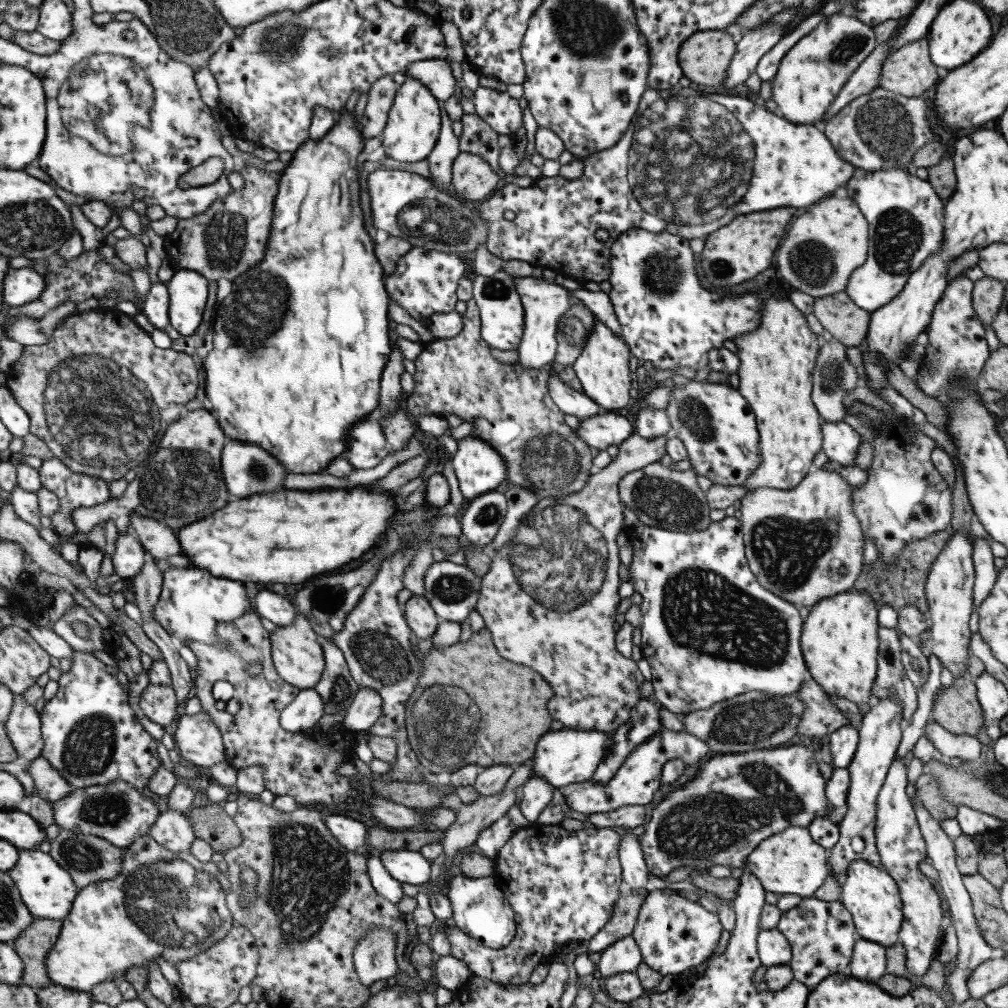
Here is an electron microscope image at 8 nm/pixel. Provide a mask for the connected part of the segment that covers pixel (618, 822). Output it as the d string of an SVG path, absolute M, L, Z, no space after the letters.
M621 806L607 813L585 815L593 828L622 827L633 829L643 824L645 820L644 806Z

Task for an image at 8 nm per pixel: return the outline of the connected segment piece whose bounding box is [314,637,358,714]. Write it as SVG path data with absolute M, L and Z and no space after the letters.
M320 638L324 667L315 692L323 701L323 714L345 712L358 691L356 682L351 678L343 653L329 640Z

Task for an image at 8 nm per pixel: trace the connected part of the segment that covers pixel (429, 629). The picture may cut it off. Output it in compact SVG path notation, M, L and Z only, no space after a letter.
M411 595L401 605L402 615L412 634L418 639L430 638L437 628L437 616L425 597Z

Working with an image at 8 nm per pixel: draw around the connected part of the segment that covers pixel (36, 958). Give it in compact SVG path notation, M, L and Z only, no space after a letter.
M33 918L11 942L24 966L20 978L22 984L37 989L51 984L45 974L44 960L56 941L59 929L60 920Z

